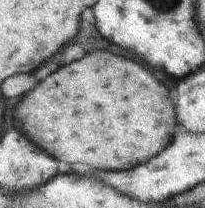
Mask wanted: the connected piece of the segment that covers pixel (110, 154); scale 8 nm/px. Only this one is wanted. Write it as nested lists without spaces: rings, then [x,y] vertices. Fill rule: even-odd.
[[[94,50],[88,52],[82,60],[76,60],[68,66],[62,66],[44,82],[46,86],[36,86],[26,98],[18,104],[18,130],[24,132],[30,142],[38,144],[48,156],[52,156],[62,166],[74,166],[76,162],[92,166],[92,171],[125,171],[148,162],[156,154],[160,154],[172,140],[174,126],[176,126],[176,112],[174,102],[168,96],[166,102],[166,86],[150,74],[150,70],[134,60],[118,58],[108,50]],[[52,100],[58,100],[62,106],[50,106]]]

